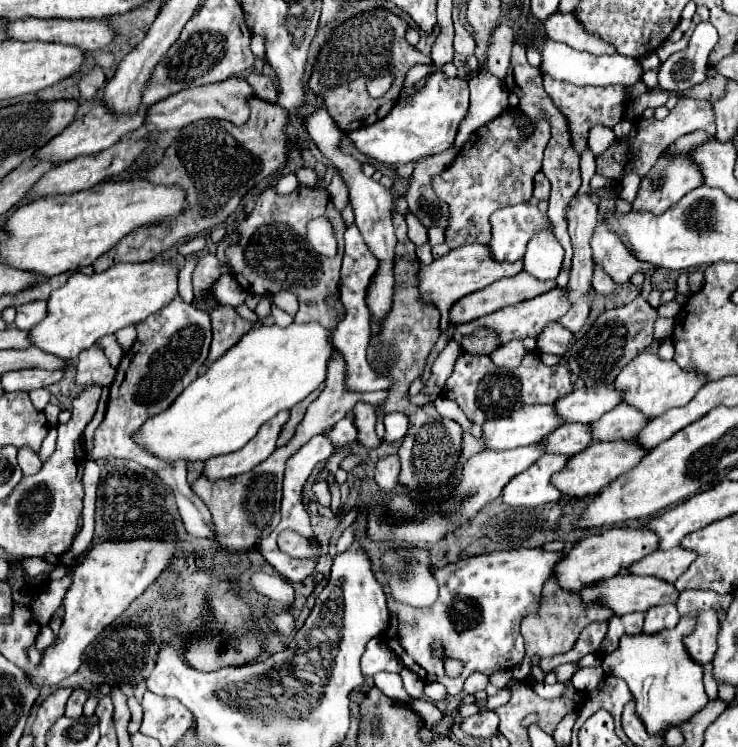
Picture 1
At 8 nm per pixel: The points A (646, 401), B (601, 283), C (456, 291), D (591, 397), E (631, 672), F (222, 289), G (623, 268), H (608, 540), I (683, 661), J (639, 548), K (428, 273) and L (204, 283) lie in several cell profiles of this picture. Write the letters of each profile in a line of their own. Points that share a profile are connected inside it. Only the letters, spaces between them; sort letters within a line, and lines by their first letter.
A
B
C K
D
E I
F
G
H J
L

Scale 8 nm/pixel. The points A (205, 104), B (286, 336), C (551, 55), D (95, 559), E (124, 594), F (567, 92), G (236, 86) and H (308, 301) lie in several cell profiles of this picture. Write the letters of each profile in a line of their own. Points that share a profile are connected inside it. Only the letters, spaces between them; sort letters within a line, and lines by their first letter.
A G
B
C
D E
F
H

